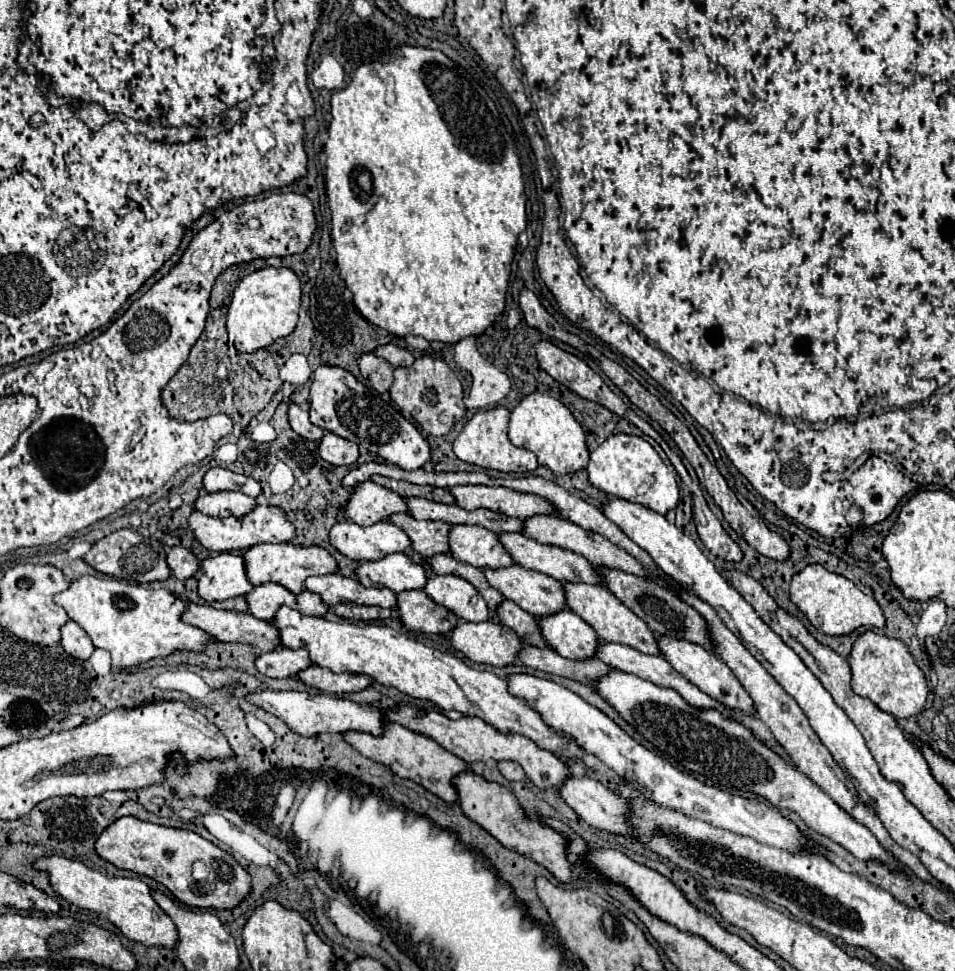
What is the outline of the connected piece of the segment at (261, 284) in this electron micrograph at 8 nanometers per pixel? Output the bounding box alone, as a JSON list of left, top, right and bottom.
[228,268,300,352]

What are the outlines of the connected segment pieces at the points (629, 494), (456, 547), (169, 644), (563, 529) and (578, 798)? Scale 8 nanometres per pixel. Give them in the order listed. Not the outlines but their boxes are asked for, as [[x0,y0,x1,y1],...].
[[586,434,678,514],[450,526,516,568],[54,574,214,668],[522,516,694,594],[558,776,630,836]]

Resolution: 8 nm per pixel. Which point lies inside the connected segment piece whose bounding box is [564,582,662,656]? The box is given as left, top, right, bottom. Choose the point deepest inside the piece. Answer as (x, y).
(596, 605)

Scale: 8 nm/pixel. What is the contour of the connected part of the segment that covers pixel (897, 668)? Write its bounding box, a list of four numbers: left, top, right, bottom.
[848,630,928,718]

